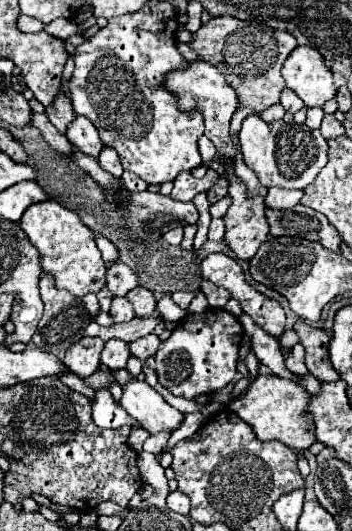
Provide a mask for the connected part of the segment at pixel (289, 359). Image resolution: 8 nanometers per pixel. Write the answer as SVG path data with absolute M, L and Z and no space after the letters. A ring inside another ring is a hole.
M296 344L296 346L290 350L290 354L284 358L284 366L286 366L290 372L294 372L294 374L300 374L300 376L308 374L308 368L306 368L306 364L304 364L304 348L302 348L300 344Z

